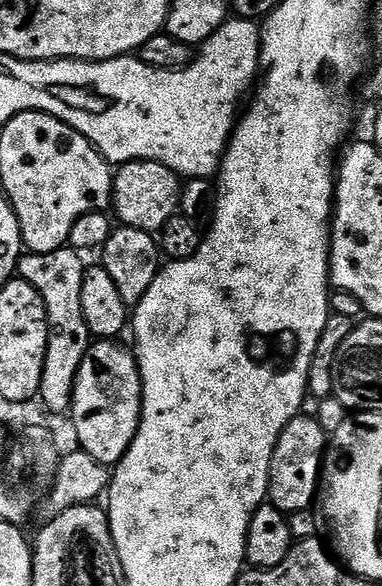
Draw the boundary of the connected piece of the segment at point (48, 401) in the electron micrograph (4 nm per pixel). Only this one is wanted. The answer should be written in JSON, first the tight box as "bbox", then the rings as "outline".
{"bbox":[18,246,94,413],"outline":[[[71,246],[54,250],[50,254],[28,252],[21,255],[18,269],[19,279],[25,280],[42,298],[48,315],[48,345],[42,366],[39,401],[49,413],[67,413],[72,406],[72,390],[76,386],[76,375],[88,353],[94,337],[86,326],[82,314],[82,282],[85,261],[80,261],[81,253]]]}

